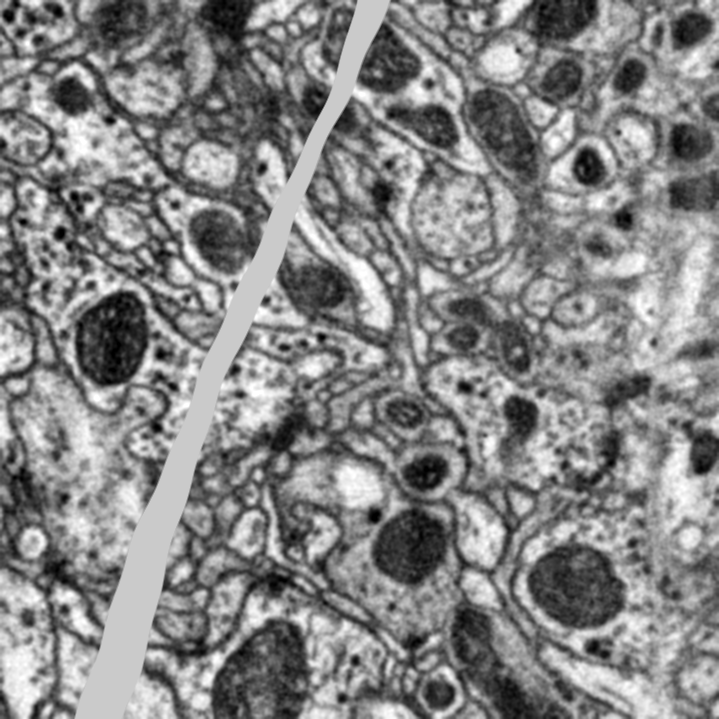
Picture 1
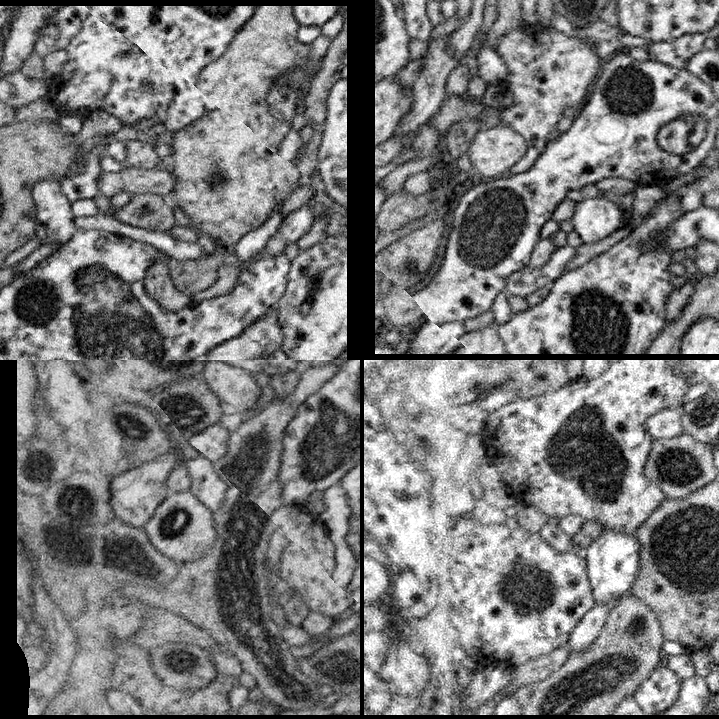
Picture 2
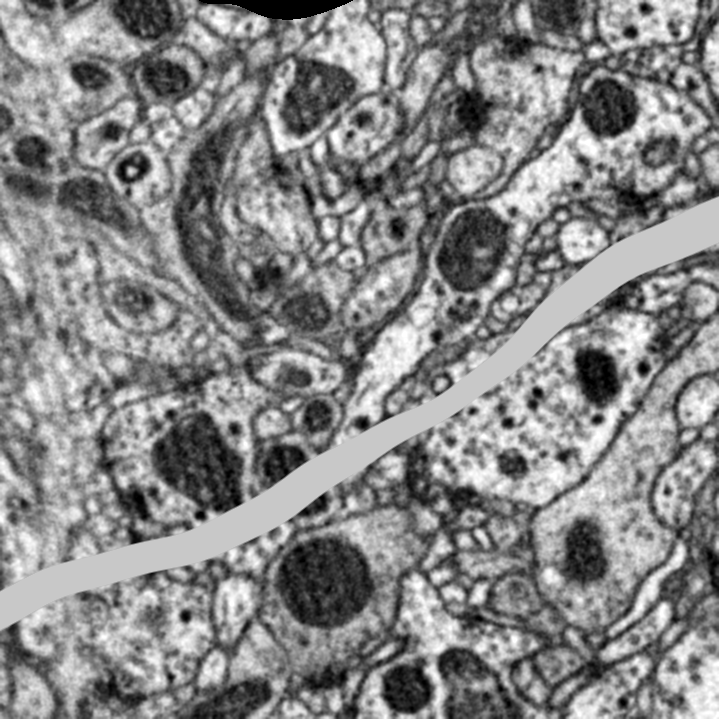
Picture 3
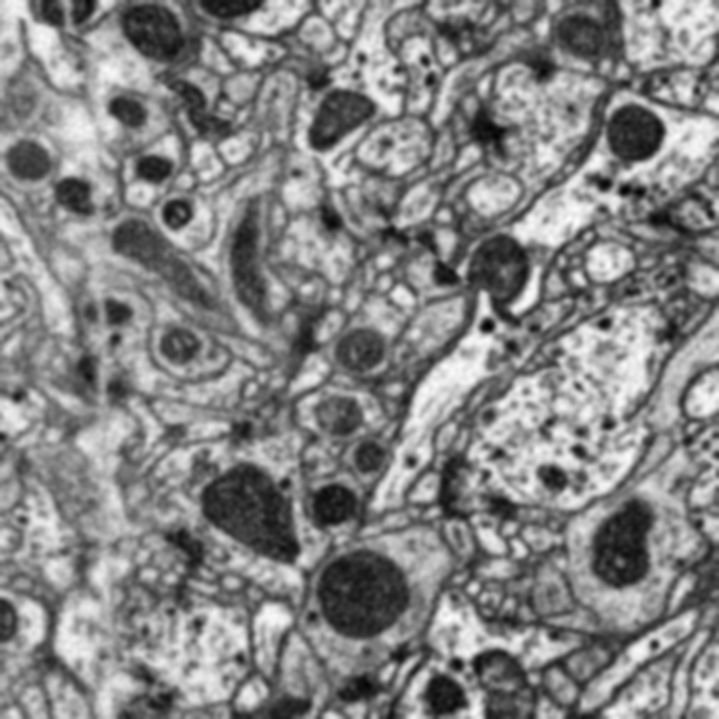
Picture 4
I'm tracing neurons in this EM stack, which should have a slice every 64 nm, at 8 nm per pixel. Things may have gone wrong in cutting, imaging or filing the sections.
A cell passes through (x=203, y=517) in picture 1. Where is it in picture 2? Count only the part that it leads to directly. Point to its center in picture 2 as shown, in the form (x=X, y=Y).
(x=132, y=180)

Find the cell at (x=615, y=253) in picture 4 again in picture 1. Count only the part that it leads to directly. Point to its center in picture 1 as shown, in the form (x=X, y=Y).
(x=124, y=230)

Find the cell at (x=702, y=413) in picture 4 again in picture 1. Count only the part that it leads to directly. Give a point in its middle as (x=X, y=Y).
(x=8, y=349)

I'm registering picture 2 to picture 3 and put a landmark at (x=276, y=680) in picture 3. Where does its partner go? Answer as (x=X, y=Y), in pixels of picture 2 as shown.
(x=649, y=650)

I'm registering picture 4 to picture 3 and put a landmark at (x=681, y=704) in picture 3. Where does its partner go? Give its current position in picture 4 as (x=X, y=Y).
(x=715, y=698)

